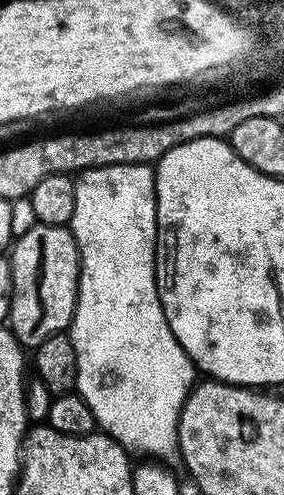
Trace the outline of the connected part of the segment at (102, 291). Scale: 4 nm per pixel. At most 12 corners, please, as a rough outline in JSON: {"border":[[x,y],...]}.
{"border":[[76,175],[76,393],[176,463],[195,367],[157,291],[157,175]]}

